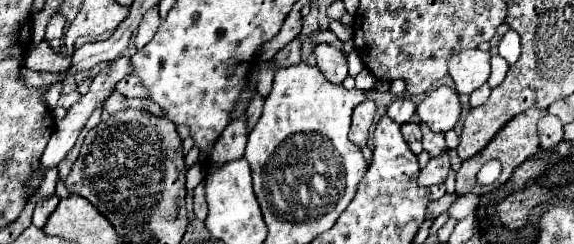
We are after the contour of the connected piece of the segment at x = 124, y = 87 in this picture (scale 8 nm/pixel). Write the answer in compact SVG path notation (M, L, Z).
M133 75L123 77L123 79L117 83L115 89L117 89L121 95L125 95L125 97L147 97L147 95L143 95L143 87L141 87L139 79L135 79Z

